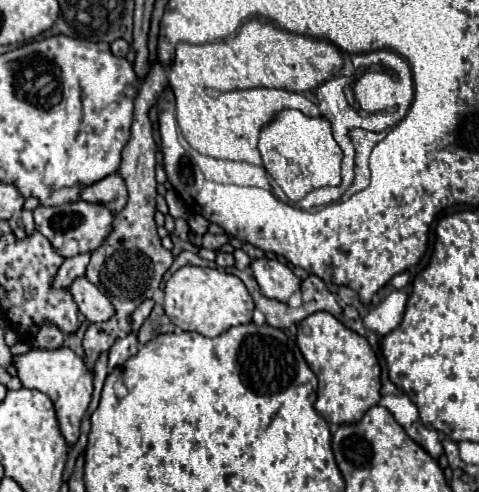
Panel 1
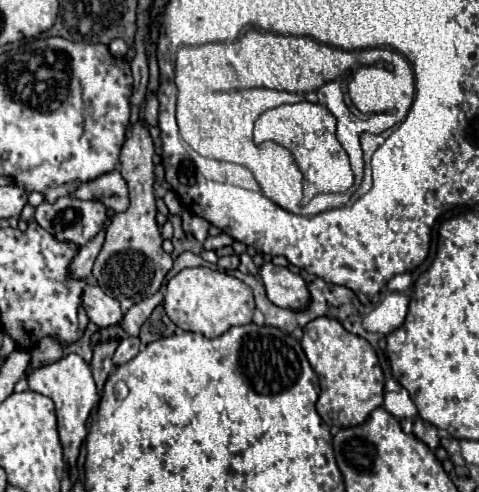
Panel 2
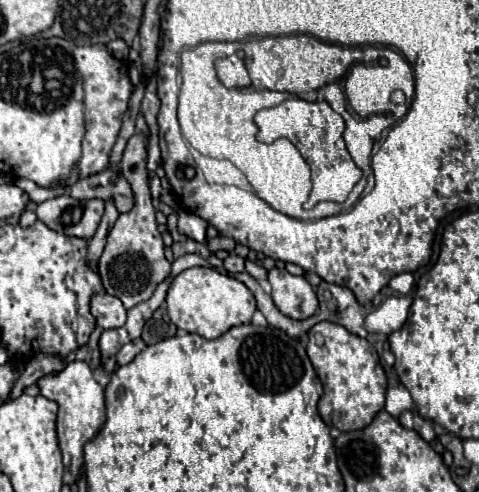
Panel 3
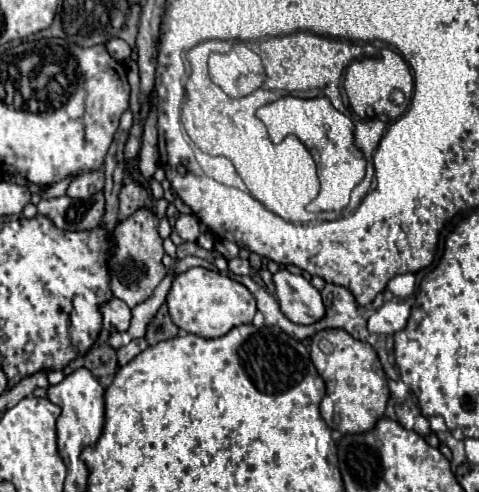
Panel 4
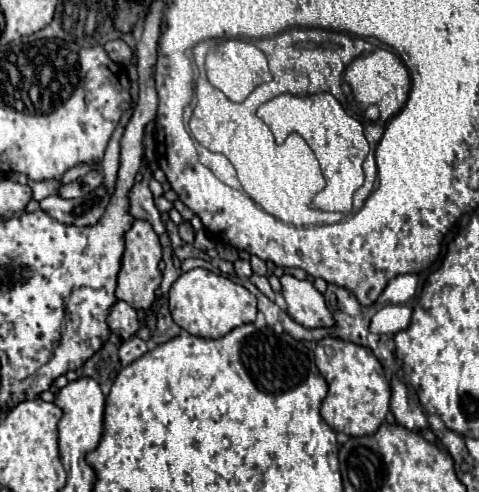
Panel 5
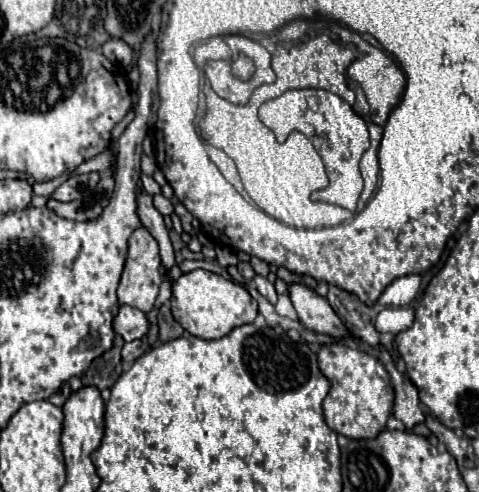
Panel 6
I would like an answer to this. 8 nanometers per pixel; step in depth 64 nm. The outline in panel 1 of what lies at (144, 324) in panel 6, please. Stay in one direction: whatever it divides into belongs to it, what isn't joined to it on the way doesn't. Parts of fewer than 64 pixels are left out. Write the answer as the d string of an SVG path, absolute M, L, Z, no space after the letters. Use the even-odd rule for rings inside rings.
M78 278L70 284L70 290L74 294L74 300L80 308L80 312L90 320L90 322L106 322L114 316L114 306L112 302L92 284L88 278Z

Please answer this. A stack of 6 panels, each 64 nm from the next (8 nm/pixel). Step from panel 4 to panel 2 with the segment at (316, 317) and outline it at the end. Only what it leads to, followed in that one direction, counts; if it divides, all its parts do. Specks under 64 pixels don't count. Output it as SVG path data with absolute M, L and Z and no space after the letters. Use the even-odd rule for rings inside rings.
M272 262L262 264L260 276L266 286L266 294L270 302L280 308L302 312L310 306L310 290L302 276L292 274L288 268L274 266Z

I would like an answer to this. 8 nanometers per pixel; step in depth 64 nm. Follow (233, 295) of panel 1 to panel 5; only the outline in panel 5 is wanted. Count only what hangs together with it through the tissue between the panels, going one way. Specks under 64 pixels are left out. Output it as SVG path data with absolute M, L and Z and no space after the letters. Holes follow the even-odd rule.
M194 268L190 272L180 274L180 278L172 284L170 292L170 314L174 322L200 338L222 338L236 326L254 322L256 318L256 298L240 284L234 284L230 278L222 274L214 274L204 268Z

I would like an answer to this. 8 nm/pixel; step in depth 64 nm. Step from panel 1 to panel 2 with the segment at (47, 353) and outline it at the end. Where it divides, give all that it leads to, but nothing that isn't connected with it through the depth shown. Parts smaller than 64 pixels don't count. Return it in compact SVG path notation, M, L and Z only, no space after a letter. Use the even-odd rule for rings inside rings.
M68 354L54 364L48 364L44 368L34 370L28 376L28 384L38 394L44 394L54 400L56 416L58 416L58 434L60 434L60 442L64 448L66 472L72 472L72 468L76 466L76 460L80 456L80 446L88 436L88 418L100 404L100 392L96 388L94 378L92 378L92 370L80 356Z

